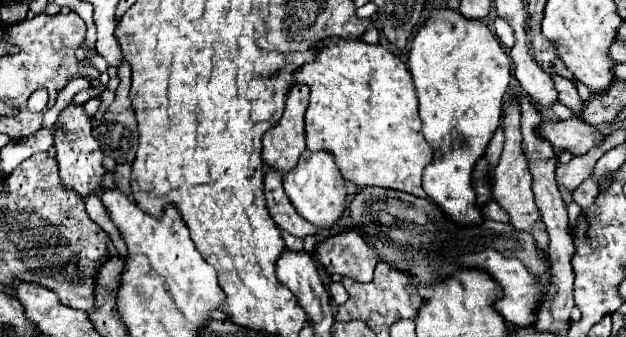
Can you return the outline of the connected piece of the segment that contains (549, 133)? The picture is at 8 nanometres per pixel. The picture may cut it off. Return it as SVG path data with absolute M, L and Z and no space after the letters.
M569 117L563 121L543 119L537 125L537 133L547 139L553 149L569 151L573 155L583 155L593 145L599 145L599 141L603 141L603 135L595 131L595 127L587 125L581 117Z

